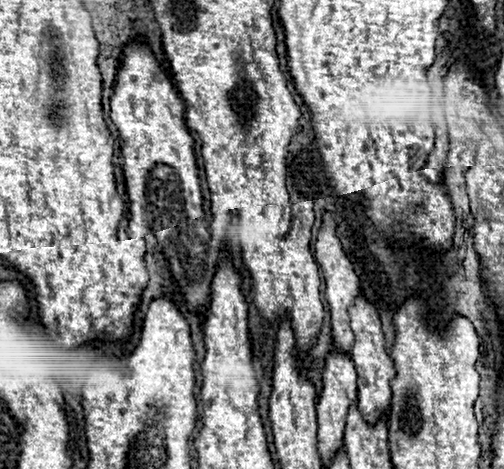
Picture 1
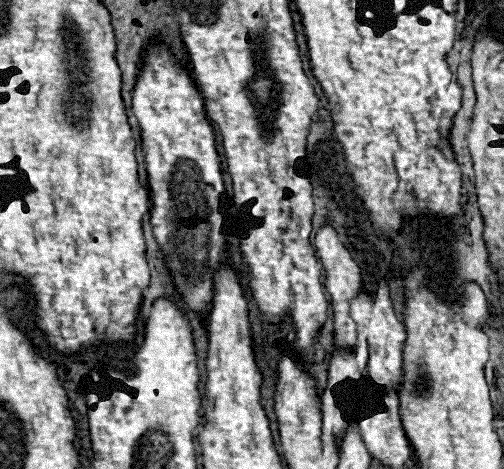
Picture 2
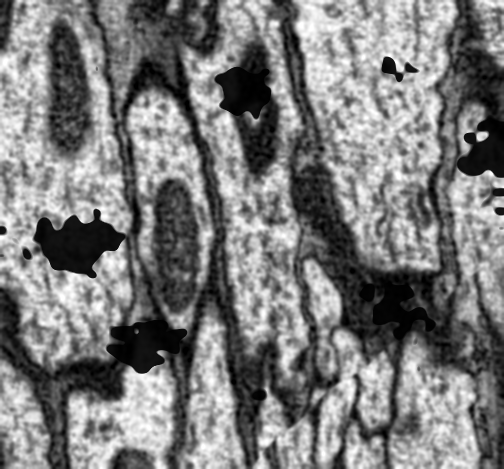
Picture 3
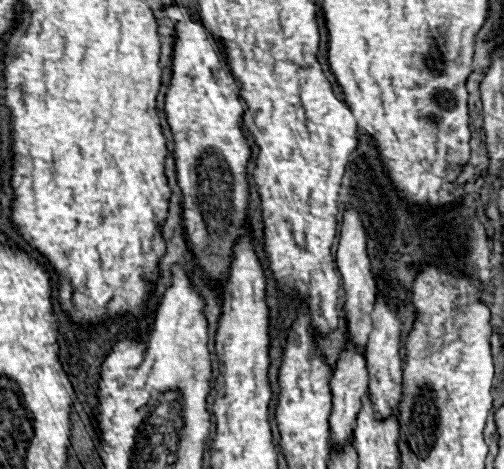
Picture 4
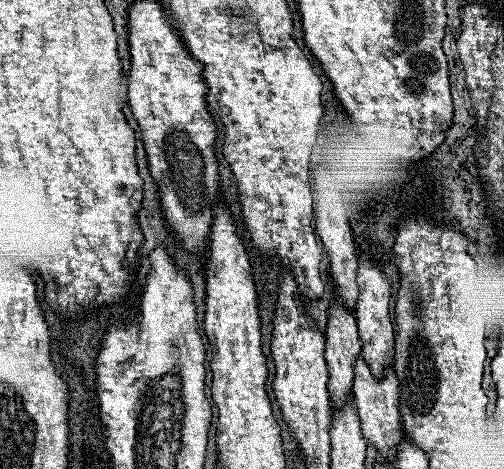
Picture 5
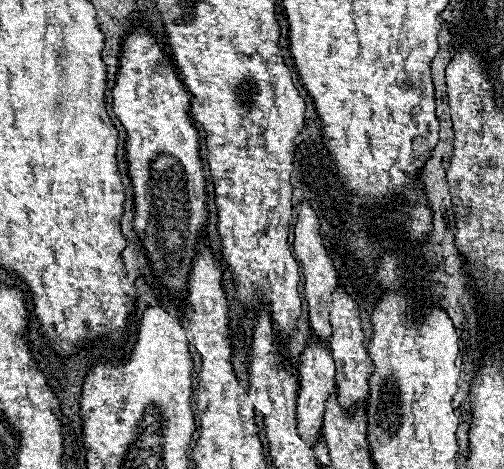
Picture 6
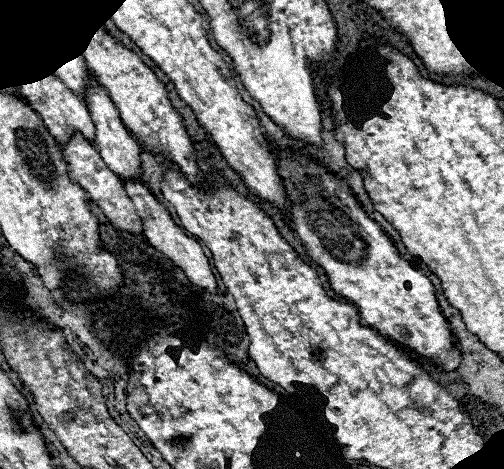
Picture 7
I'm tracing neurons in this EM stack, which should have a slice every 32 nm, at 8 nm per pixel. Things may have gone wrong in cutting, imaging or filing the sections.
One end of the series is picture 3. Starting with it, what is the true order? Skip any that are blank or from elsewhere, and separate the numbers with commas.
3, 2, 1, 6, 7, 4, 5

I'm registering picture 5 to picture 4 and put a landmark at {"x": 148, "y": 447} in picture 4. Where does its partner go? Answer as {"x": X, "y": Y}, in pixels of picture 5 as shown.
{"x": 150, "y": 436}

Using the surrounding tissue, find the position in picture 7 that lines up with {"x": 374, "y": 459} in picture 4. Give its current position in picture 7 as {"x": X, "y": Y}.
{"x": 57, "y": 101}

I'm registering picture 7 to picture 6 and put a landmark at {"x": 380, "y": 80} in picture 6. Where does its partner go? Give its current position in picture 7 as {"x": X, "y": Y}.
{"x": 208, "y": 431}

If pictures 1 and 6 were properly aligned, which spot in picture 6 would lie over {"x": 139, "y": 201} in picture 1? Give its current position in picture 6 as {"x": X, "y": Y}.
{"x": 143, "y": 192}

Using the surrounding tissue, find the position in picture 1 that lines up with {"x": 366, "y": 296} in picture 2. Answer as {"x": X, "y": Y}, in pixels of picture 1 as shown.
{"x": 365, "y": 304}

